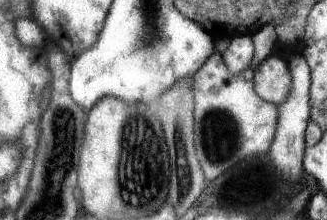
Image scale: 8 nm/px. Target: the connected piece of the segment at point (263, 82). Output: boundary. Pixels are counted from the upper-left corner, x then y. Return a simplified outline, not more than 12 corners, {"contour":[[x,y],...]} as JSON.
{"contour":[[271,54],[254,70],[254,91],[278,106],[292,80],[285,59]]}

